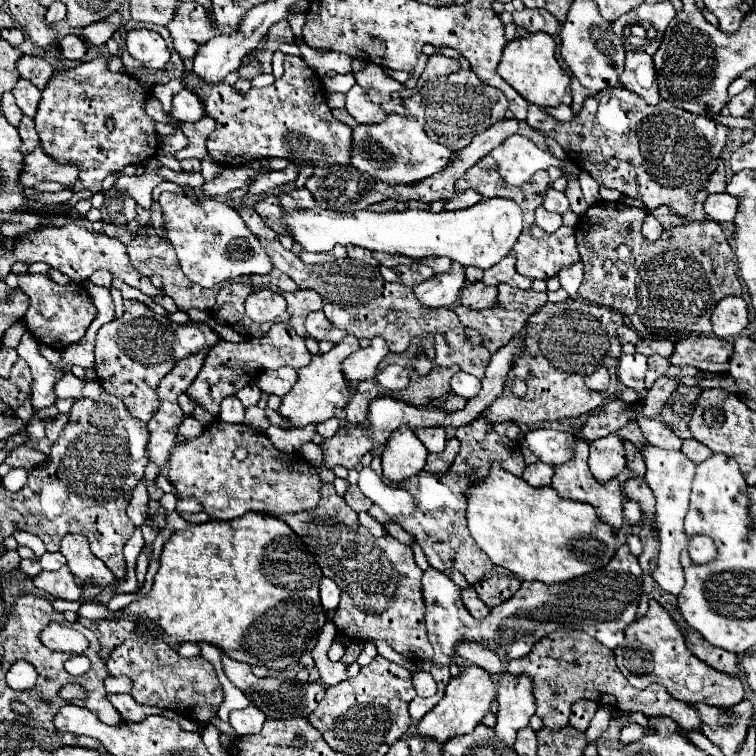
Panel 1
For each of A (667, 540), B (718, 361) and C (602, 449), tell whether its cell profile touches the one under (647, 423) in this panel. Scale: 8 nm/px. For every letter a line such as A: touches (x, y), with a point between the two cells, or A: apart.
A: touches (662, 447)
B: apart
C: apart

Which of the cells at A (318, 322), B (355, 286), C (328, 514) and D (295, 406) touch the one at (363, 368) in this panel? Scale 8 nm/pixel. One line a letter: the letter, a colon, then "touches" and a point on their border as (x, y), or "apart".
A: apart
B: touches (383, 340)
C: apart
D: touches (342, 370)

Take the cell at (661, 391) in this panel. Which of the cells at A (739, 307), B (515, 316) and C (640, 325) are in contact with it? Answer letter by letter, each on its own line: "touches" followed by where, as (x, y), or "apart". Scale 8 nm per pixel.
A: apart
B: apart
C: apart

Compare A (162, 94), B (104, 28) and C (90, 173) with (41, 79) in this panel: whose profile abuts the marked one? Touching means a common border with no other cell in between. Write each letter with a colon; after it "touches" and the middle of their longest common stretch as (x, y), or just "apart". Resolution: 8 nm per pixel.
A: apart
B: apart
C: touches (49, 81)

